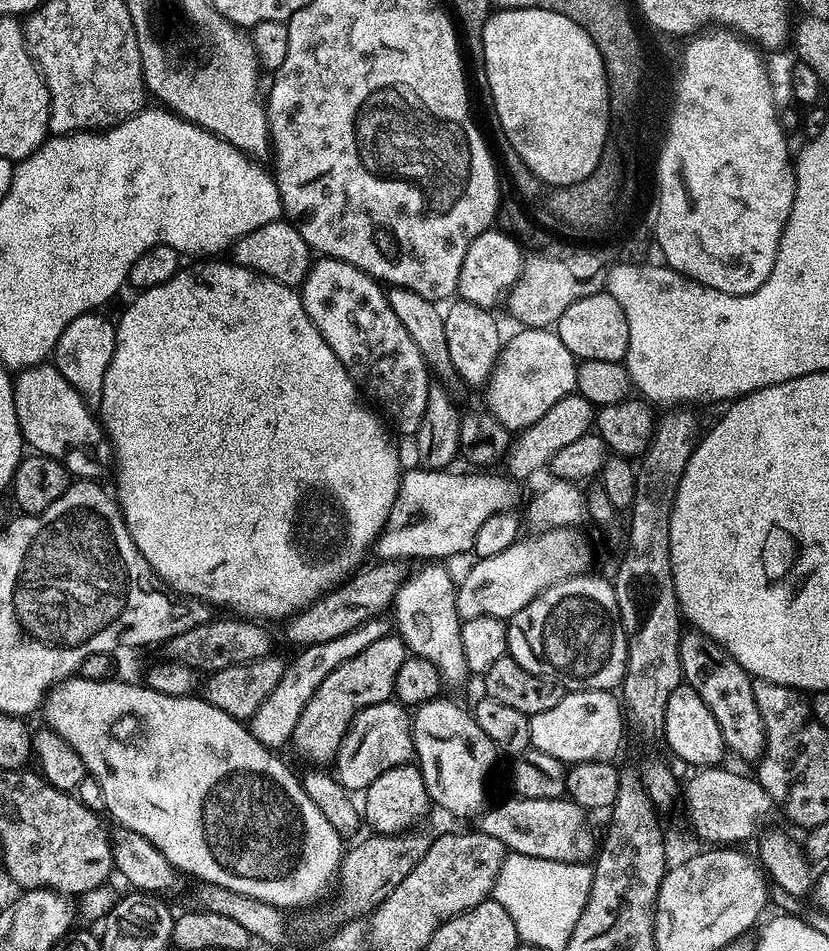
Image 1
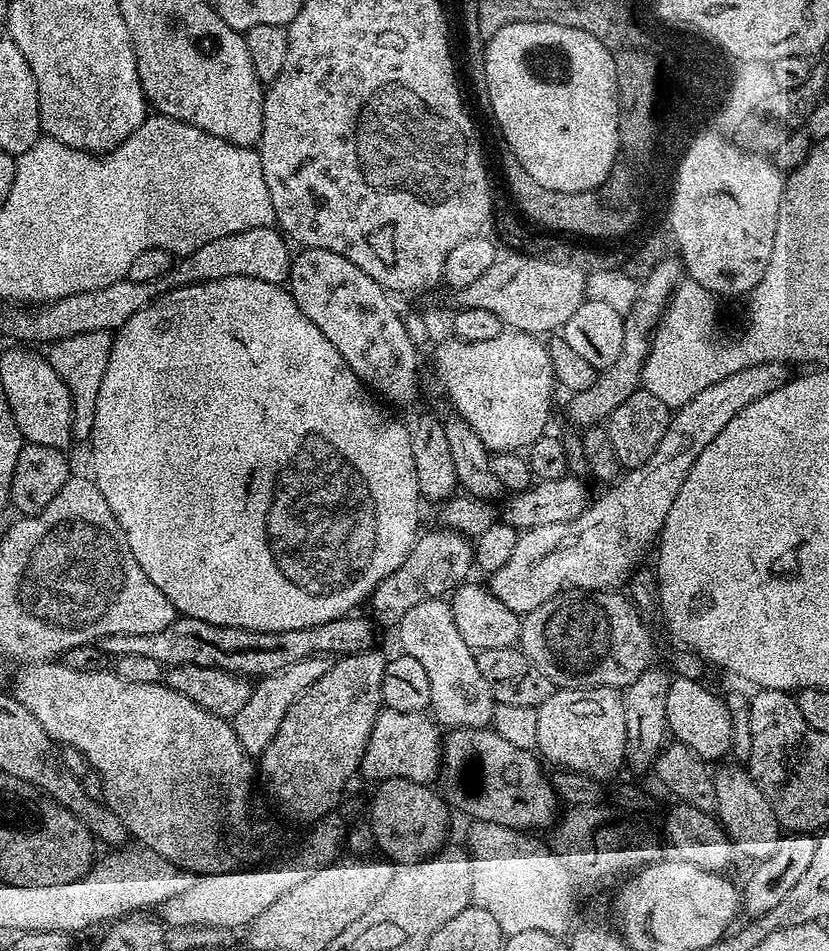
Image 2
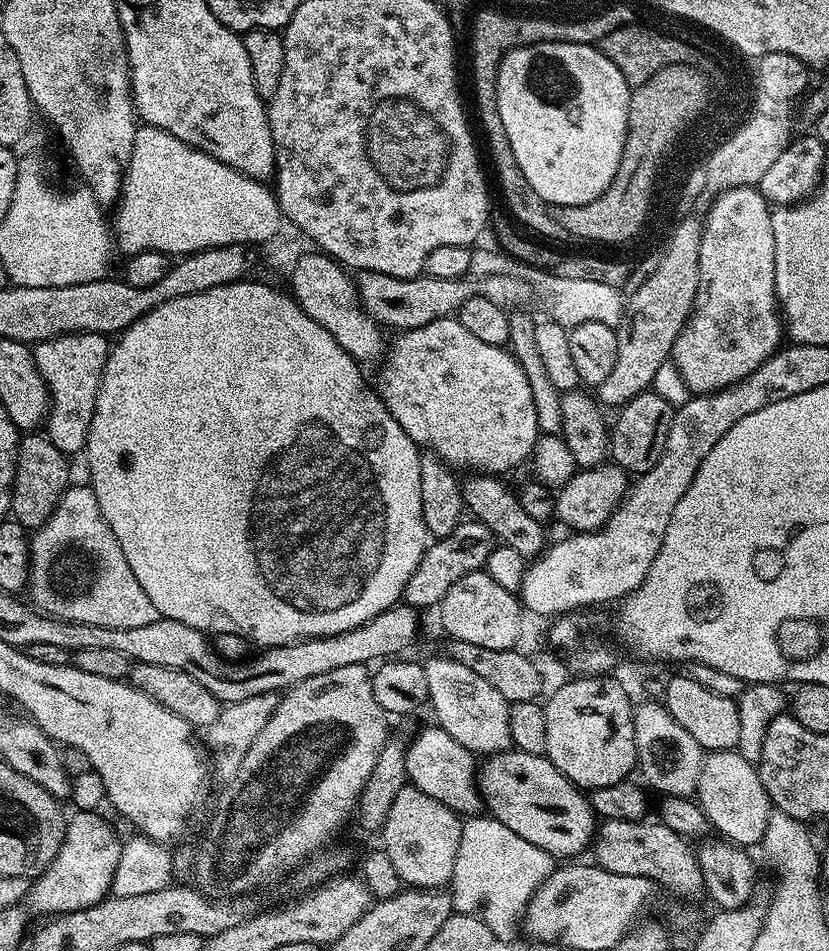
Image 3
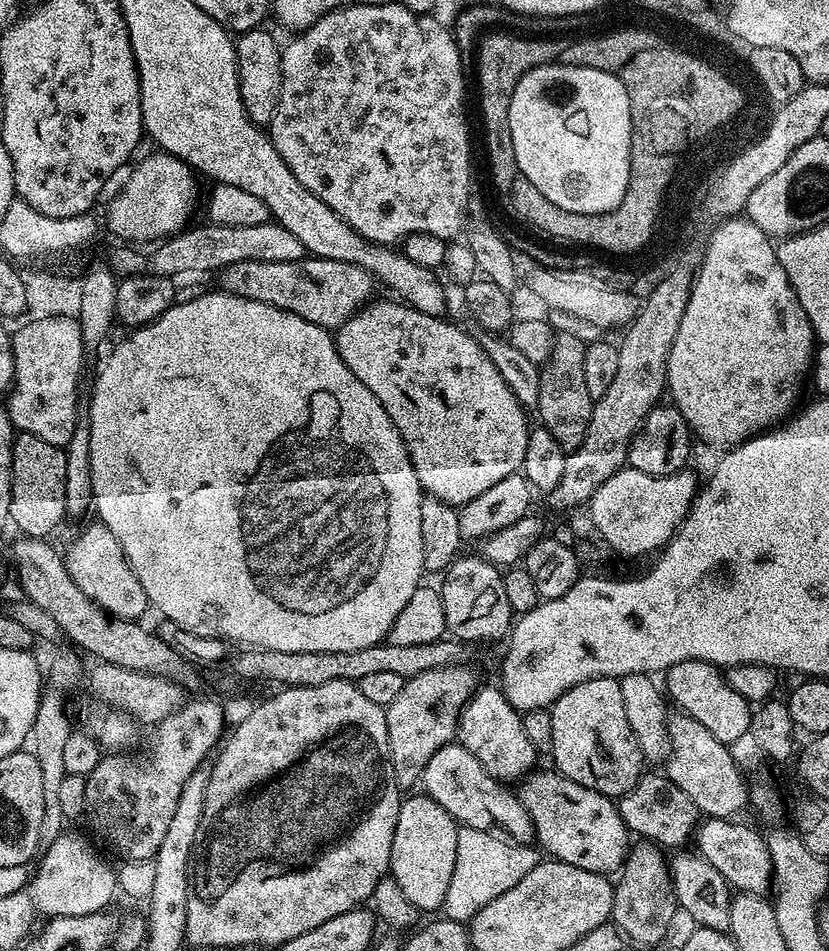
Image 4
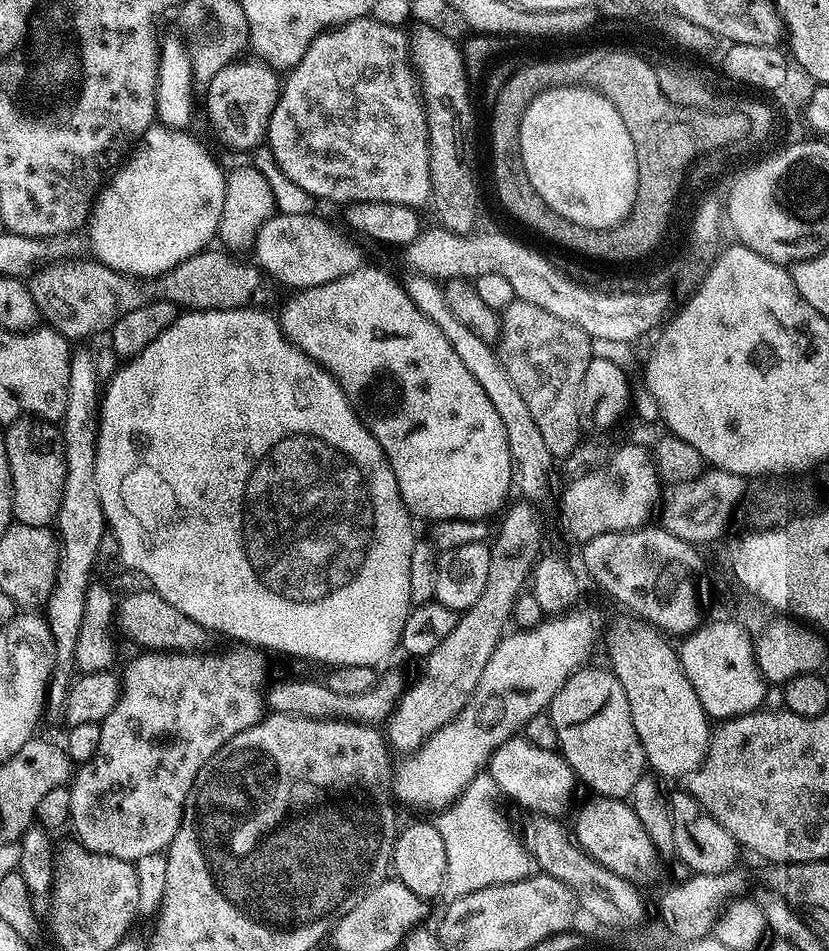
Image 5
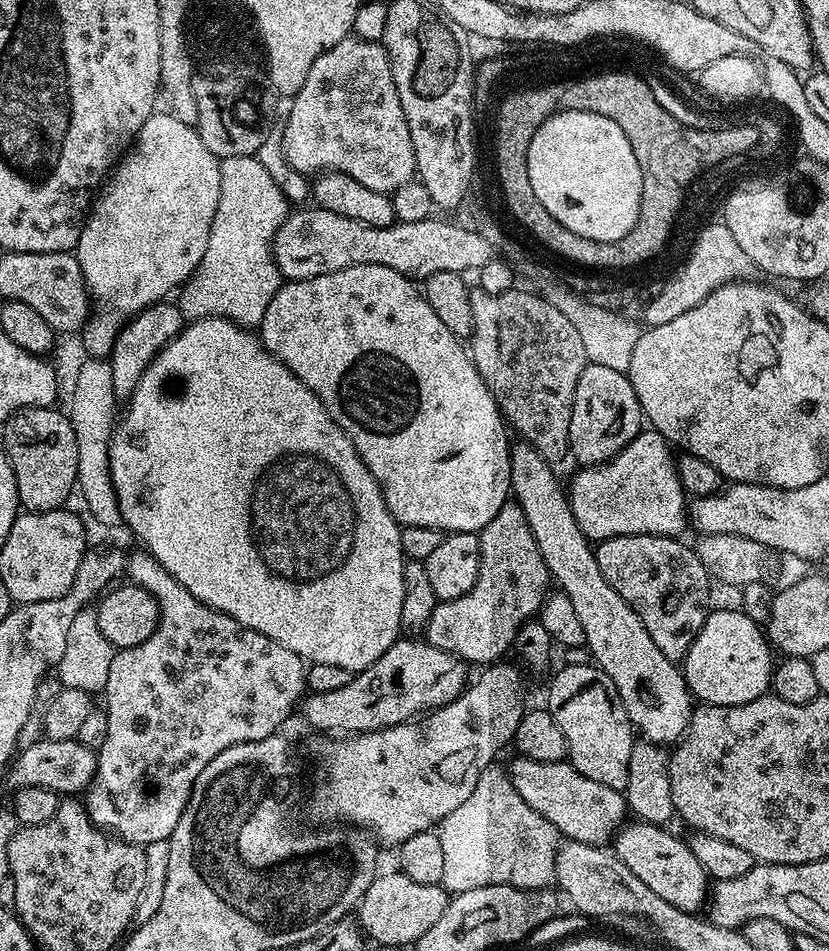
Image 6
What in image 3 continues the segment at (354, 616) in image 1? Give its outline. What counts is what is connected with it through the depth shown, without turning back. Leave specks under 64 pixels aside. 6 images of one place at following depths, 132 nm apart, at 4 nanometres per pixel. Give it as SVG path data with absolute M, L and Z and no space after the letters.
M472 518L461 522L448 537L433 539L424 552L422 562L418 562L418 570L410 574L410 582L404 587L403 603L412 605L417 610L425 610L431 606L439 605L440 600L458 582L458 578L466 578L466 574L481 571L487 565L493 548L498 541L488 527L479 520Z

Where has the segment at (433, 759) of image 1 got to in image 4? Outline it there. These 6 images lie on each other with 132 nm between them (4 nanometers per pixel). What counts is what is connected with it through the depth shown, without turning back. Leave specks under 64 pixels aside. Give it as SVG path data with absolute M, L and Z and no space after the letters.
M555 770L540 771L533 771L518 784L519 798L536 827L539 847L544 847L551 859L561 860L570 866L601 874L615 873L627 857L630 833L622 822L613 797L578 786L578 782L561 776Z

